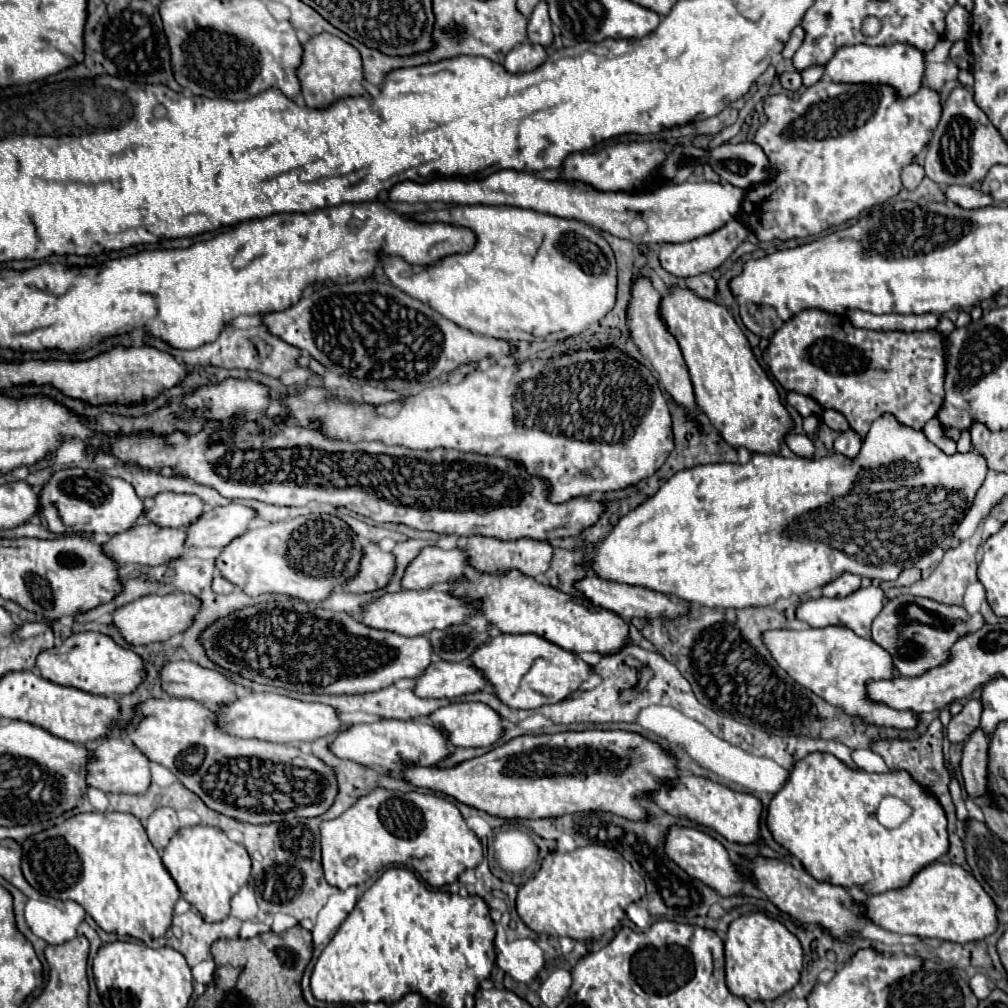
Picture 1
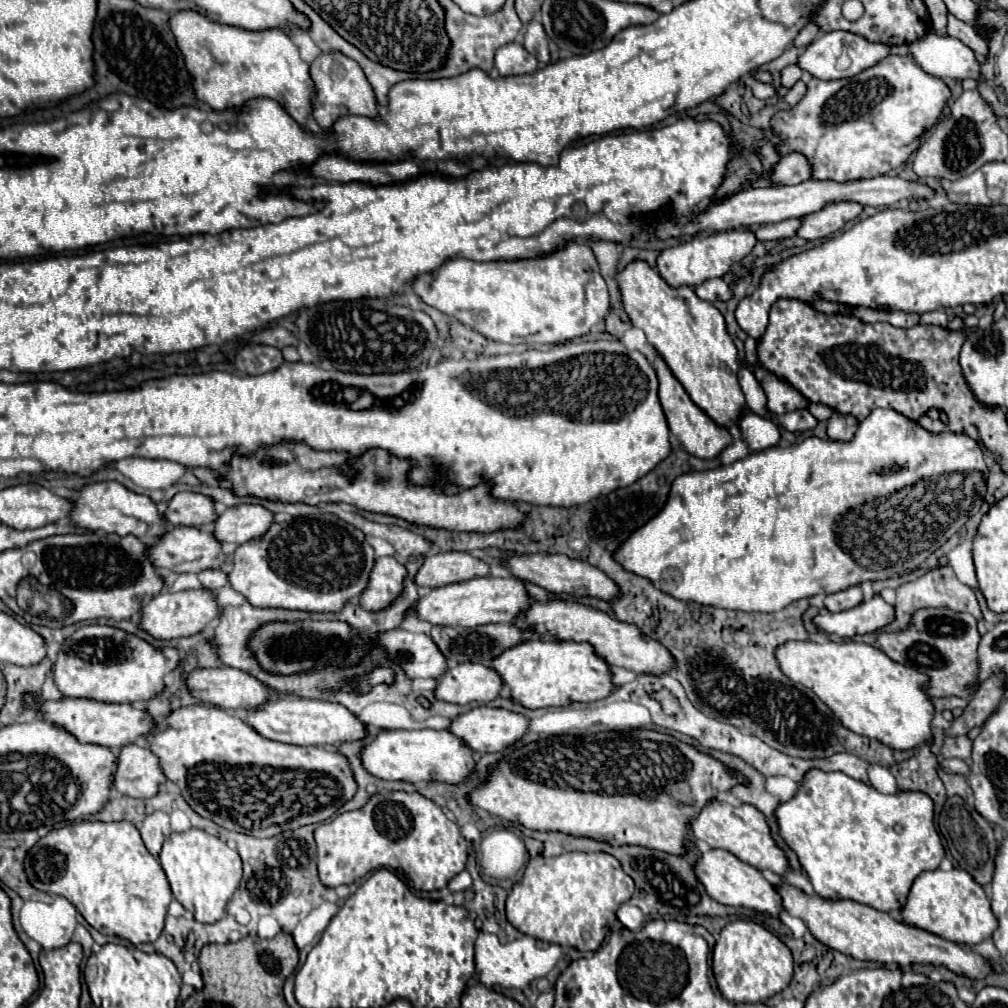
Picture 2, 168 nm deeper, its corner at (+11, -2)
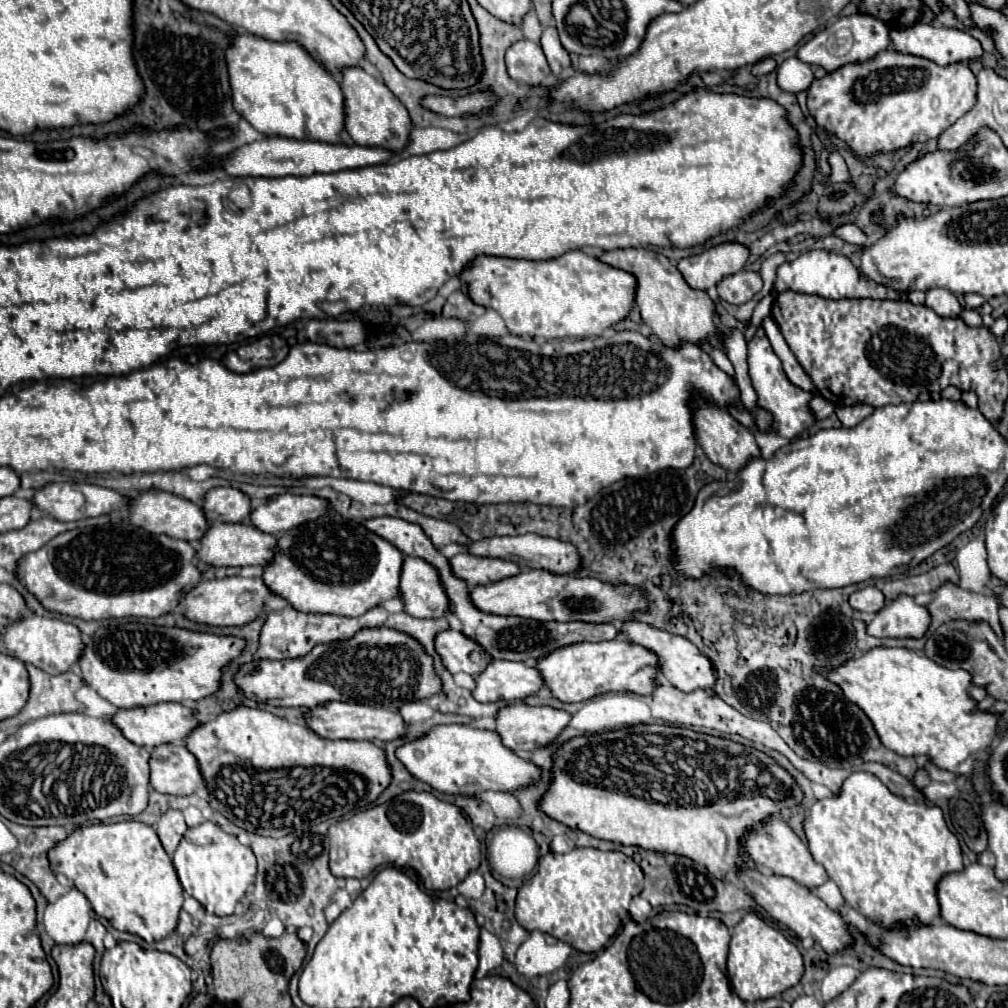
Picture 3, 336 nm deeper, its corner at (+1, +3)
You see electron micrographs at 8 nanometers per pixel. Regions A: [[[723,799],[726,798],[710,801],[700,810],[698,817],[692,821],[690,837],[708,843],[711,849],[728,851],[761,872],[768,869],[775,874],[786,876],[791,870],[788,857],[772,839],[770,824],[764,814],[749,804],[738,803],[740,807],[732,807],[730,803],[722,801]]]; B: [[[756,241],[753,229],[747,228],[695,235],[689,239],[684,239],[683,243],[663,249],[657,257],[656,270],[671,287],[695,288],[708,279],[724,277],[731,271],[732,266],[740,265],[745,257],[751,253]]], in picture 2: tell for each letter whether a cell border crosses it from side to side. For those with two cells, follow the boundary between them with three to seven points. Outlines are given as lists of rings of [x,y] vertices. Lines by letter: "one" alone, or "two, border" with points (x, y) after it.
A: one
B: one

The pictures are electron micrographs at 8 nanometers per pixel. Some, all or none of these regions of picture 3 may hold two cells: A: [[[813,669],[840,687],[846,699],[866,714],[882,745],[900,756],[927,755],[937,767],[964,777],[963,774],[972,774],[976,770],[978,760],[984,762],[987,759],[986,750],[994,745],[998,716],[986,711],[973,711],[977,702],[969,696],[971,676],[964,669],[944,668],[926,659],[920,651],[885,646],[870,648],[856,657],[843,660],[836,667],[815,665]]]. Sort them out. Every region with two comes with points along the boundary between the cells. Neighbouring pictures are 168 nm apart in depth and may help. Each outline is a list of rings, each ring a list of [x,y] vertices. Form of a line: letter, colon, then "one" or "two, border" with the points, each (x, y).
A: one

